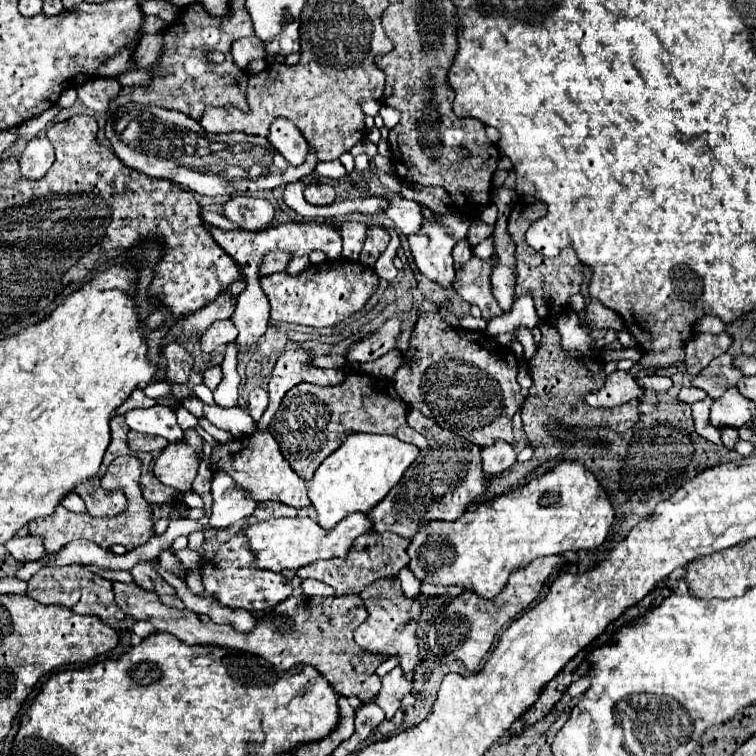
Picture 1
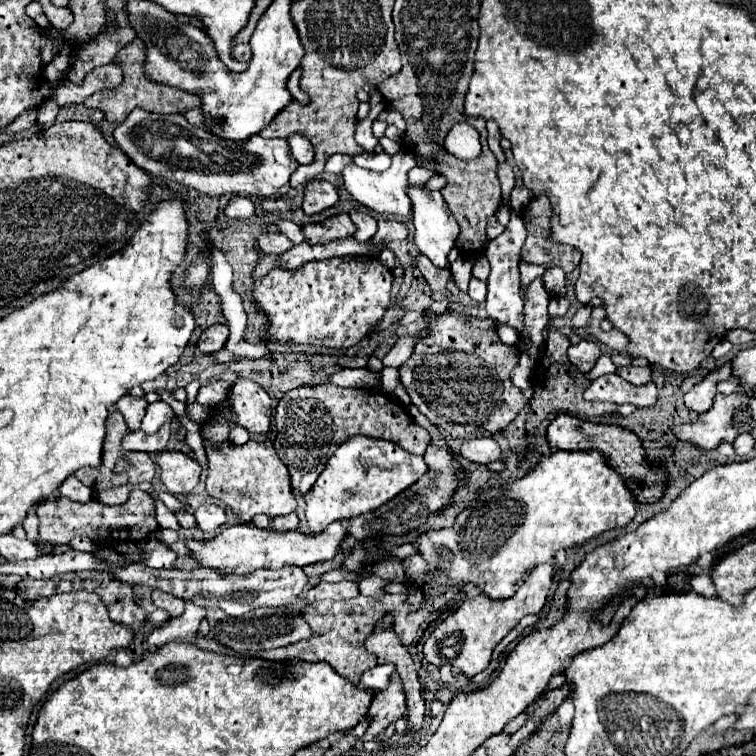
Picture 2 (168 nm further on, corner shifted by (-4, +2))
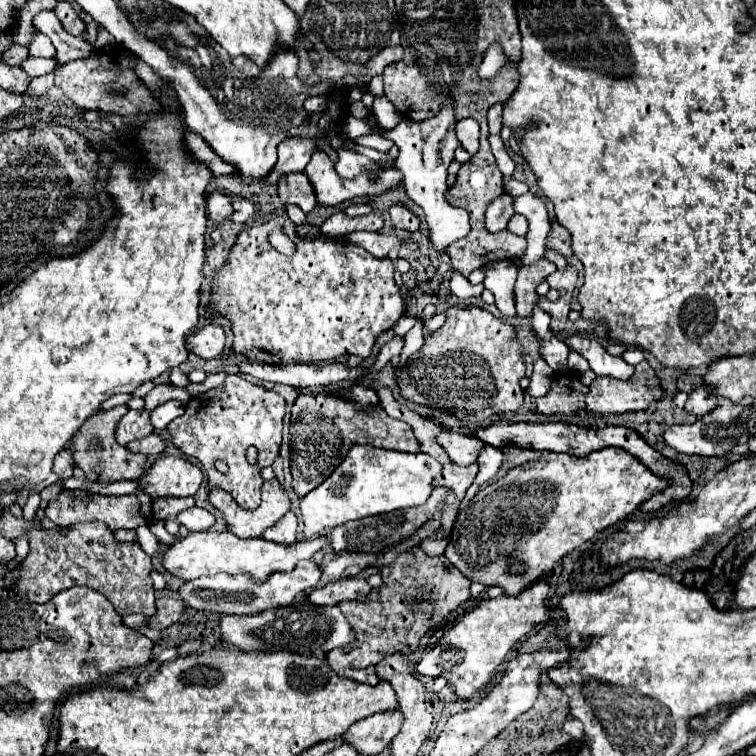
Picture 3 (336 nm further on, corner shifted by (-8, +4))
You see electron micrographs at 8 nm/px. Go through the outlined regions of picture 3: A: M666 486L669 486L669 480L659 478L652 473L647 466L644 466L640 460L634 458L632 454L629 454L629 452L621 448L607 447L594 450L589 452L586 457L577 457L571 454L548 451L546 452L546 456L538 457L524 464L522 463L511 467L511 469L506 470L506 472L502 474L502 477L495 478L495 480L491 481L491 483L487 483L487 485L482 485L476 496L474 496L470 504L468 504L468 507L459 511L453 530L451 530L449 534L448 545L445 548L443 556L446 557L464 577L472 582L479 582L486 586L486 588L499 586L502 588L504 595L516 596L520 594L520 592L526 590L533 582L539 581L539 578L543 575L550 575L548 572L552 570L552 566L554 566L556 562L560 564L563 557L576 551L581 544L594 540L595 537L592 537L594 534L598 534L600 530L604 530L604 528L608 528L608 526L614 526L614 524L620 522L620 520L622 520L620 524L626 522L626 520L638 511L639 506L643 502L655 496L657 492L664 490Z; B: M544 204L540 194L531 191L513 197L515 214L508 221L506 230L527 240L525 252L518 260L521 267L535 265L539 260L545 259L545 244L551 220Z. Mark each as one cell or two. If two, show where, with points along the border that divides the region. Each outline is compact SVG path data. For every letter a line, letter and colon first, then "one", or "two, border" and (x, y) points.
A: one
B: two, border (515, 213), (520, 213), (527, 222), (528, 229), (525, 236)

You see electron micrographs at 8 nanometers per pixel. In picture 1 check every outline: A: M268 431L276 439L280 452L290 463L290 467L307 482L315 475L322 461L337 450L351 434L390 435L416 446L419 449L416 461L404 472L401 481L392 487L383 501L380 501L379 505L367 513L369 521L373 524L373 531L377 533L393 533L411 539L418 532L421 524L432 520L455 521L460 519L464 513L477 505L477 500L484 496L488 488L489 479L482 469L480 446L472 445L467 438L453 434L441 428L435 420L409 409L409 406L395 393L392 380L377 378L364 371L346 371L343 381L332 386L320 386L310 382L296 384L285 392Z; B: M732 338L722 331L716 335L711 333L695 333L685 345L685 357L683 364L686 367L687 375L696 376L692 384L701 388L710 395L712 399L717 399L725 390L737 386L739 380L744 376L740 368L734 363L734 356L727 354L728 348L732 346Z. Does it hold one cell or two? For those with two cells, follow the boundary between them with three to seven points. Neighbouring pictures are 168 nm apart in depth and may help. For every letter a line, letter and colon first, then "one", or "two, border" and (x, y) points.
A: two, border (409, 409), (406, 413), (406, 420), (426, 438), (427, 445), (419, 449)
B: two, border (725, 353), (715, 357), (696, 376)

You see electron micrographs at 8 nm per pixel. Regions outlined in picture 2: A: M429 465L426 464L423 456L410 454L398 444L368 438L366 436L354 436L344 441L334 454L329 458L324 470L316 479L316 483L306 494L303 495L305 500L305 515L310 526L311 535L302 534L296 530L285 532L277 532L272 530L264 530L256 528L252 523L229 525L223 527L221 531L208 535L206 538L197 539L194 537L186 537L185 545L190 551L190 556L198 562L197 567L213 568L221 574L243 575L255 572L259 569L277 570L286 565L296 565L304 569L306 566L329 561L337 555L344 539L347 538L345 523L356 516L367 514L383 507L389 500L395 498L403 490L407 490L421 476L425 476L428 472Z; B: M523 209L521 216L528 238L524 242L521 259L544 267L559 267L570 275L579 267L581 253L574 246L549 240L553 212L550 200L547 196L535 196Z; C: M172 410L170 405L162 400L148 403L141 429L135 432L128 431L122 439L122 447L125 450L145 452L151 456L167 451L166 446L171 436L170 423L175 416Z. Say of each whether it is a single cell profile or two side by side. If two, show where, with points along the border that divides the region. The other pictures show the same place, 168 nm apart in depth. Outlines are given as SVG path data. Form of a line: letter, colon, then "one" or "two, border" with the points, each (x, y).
A: two, border (345, 522), (336, 520), (318, 533), (311, 535)
B: one
C: two, border (170, 421), (166, 421), (152, 433), (141, 429)

